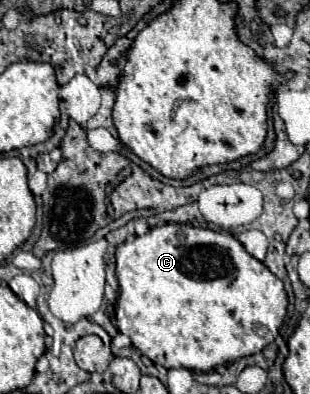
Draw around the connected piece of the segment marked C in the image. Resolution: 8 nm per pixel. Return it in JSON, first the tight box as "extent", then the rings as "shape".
{"extent":[115,223,287,371],"shape":[[[165,223],[141,237],[129,237],[117,247],[115,259],[119,281],[115,325],[145,357],[165,369],[185,367],[189,371],[209,371],[217,365],[255,355],[277,337],[285,319],[287,295],[283,283],[261,261],[249,257],[231,233]]]}

